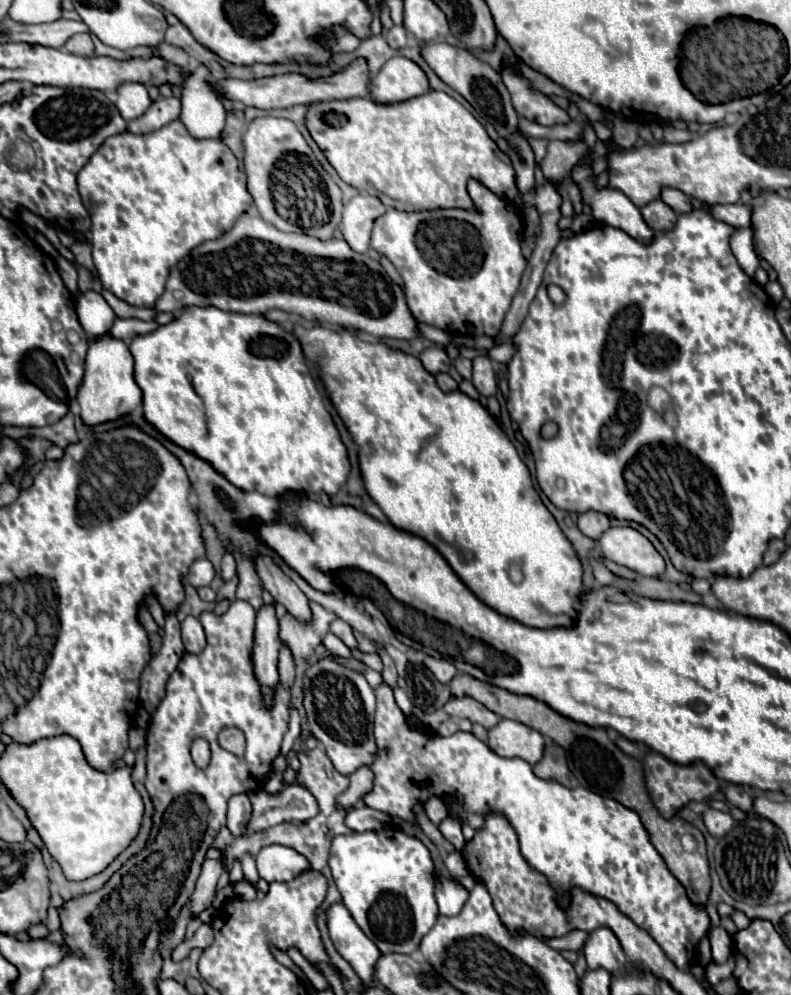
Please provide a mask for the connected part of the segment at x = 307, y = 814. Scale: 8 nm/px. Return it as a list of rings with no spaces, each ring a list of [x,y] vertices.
[[[298,780],[288,784],[278,796],[268,796],[266,792],[256,792],[252,796],[254,814],[248,824],[254,824],[254,832],[272,828],[282,822],[302,822],[314,818],[320,812],[312,794],[308,794],[308,790],[304,790]]]

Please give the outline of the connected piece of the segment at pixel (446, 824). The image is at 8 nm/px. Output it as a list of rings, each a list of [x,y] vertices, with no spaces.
[[[448,816],[448,818],[440,824],[440,832],[444,834],[444,838],[448,838],[448,840],[456,846],[456,850],[462,852],[462,848],[464,848],[466,842],[464,842],[464,836],[462,836],[460,822],[454,820],[454,816]]]

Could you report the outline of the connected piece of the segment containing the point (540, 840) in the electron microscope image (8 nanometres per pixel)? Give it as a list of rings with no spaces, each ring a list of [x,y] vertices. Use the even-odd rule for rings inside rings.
[[[380,684],[374,692],[376,692],[376,716],[374,716],[376,754],[374,762],[370,764],[370,770],[374,772],[374,784],[372,790],[364,794],[366,806],[402,818],[404,822],[416,826],[418,814],[414,812],[414,808],[418,804],[424,804],[432,796],[454,798],[466,812],[476,812],[482,816],[502,814],[518,834],[522,856],[534,870],[546,876],[548,884],[556,892],[560,908],[568,906],[570,892],[574,888],[606,898],[636,926],[646,930],[680,970],[692,964],[692,950],[696,954],[700,938],[710,928],[708,910],[702,904],[694,904],[688,898],[684,886],[670,874],[664,860],[650,844],[648,834],[634,810],[628,810],[626,806],[620,806],[620,802],[604,798],[582,786],[570,790],[558,782],[540,780],[534,776],[528,762],[520,758],[502,758],[494,754],[472,732],[458,730],[452,736],[440,736],[432,730],[412,726],[408,716],[398,708],[394,692],[388,684]]]

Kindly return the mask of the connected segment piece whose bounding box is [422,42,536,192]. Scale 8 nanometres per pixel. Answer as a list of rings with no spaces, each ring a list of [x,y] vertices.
[[[434,42],[422,48],[422,56],[426,58],[426,62],[432,66],[432,70],[458,94],[462,94],[478,112],[478,116],[482,116],[486,122],[492,122],[498,136],[504,138],[510,144],[510,150],[506,150],[514,170],[516,170],[516,186],[520,192],[528,192],[534,184],[536,184],[536,176],[534,176],[534,168],[536,168],[536,160],[534,160],[534,150],[528,142],[528,138],[520,132],[518,128],[518,114],[512,108],[510,102],[510,94],[500,78],[500,74],[496,70],[492,70],[488,64],[482,64],[480,60],[476,60],[472,54],[468,54],[466,50],[454,48],[450,44],[442,44],[442,42]]]

